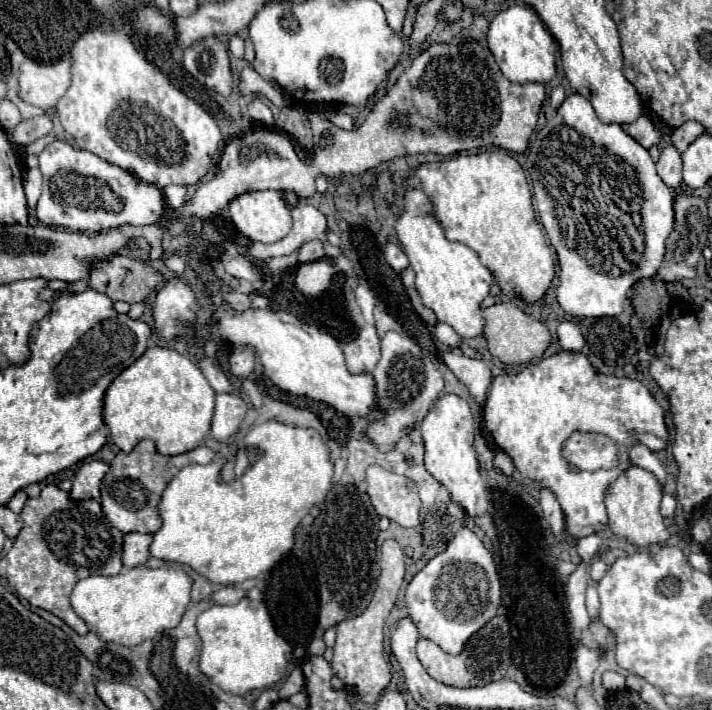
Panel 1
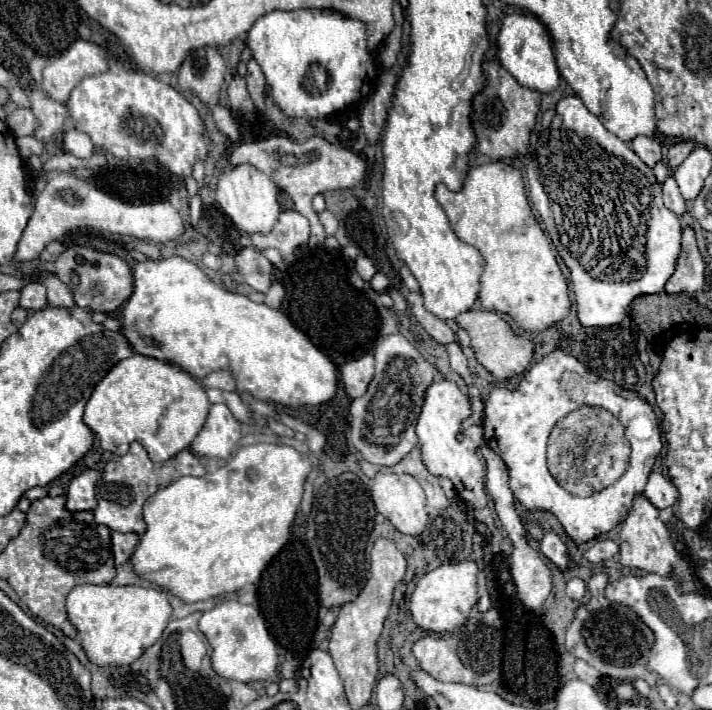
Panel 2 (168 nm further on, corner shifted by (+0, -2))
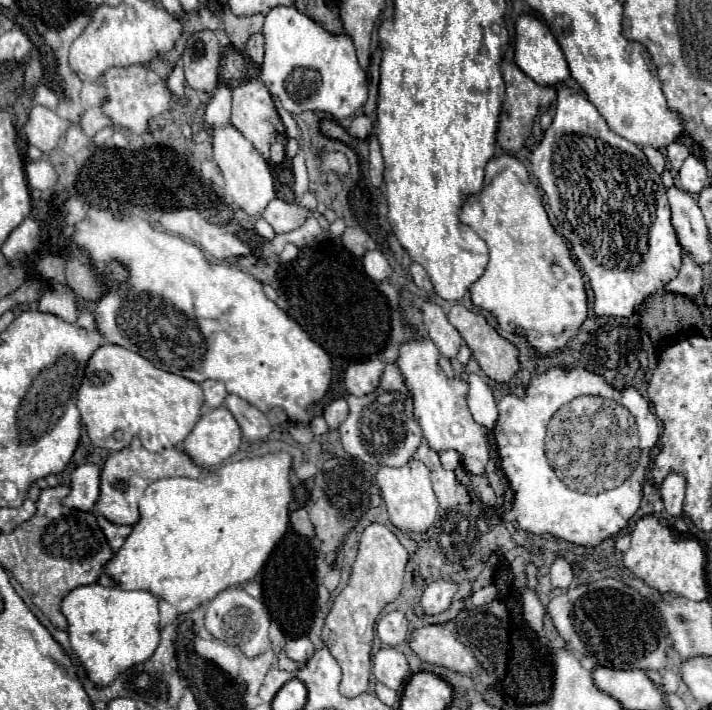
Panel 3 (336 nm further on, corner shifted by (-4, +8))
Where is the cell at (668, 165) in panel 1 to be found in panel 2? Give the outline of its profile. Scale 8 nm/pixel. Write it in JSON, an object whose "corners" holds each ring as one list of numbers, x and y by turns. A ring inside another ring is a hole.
{"corners":[[672,175,662,183,662,191,664,191,664,205,666,205,672,213,676,213,678,217,682,217,688,207,686,207,684,197,680,195,678,185,676,185,676,181,672,179]]}

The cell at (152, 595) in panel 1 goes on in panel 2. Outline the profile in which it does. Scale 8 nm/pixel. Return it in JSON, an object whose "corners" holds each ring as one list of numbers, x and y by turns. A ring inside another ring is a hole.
{"corners":[[78,585,66,597,70,623,78,631,80,645,88,659,98,667,124,667,134,663,152,647,170,621,172,607,164,591,156,587,116,587,116,585]]}

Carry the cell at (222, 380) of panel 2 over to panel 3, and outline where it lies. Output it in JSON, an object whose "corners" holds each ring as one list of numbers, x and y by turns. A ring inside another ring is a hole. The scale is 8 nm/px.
{"corners":[[204,381,202,383,204,389,204,403,208,407,220,407,224,403,226,397,226,387,222,385,222,381]]}

